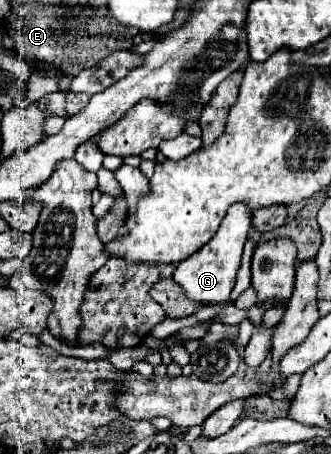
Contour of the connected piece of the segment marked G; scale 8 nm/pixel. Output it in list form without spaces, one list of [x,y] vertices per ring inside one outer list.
[[[235,203],[233,207],[229,207],[215,237],[197,253],[193,253],[191,257],[187,257],[177,265],[173,279],[179,283],[179,287],[189,299],[201,305],[221,305],[229,301],[229,293],[235,285],[235,275],[239,269],[239,261],[249,229],[251,229],[251,213],[243,203]]]

